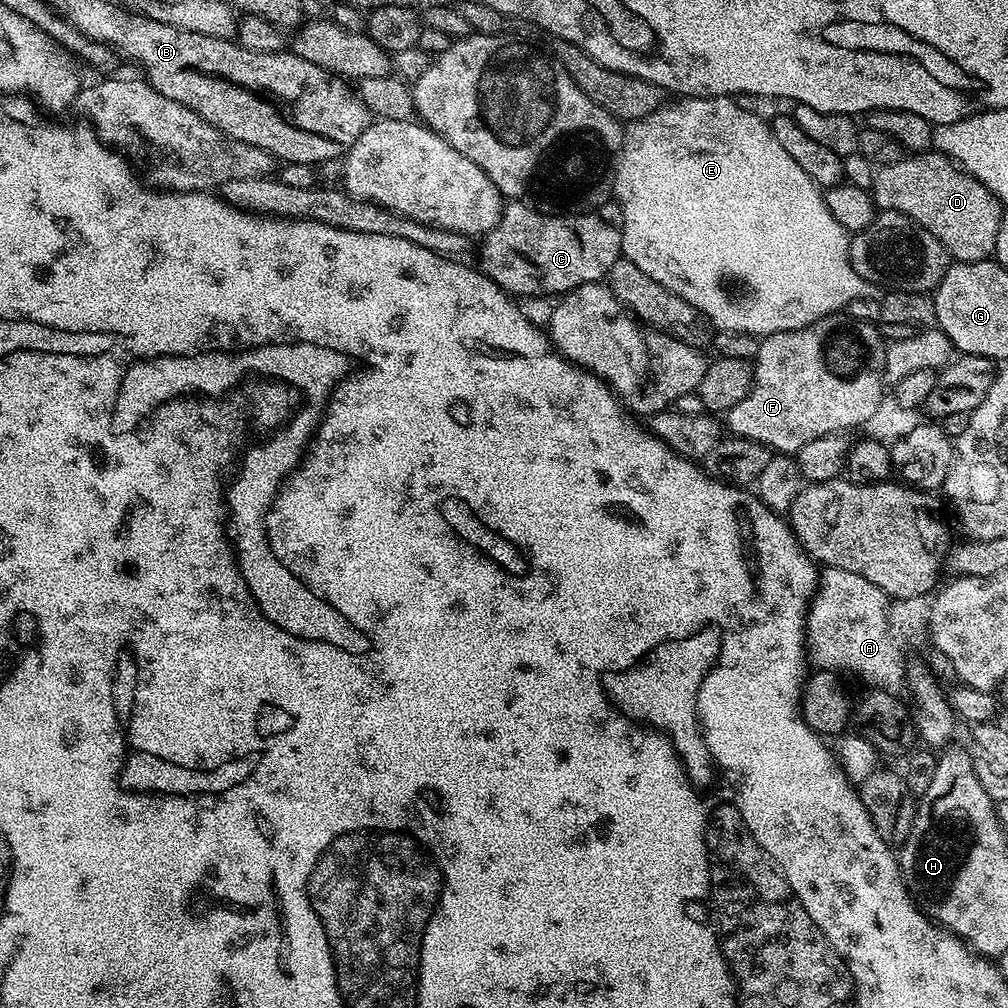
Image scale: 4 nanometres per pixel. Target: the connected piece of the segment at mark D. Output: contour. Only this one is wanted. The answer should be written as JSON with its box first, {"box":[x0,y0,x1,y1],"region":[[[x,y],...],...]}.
{"box":[870,150,1001,264],"region":[[[927,150],[905,155],[893,164],[879,165],[870,191],[877,209],[901,212],[930,230],[953,261],[973,264],[995,253],[1001,201],[986,185],[941,152]]]}

